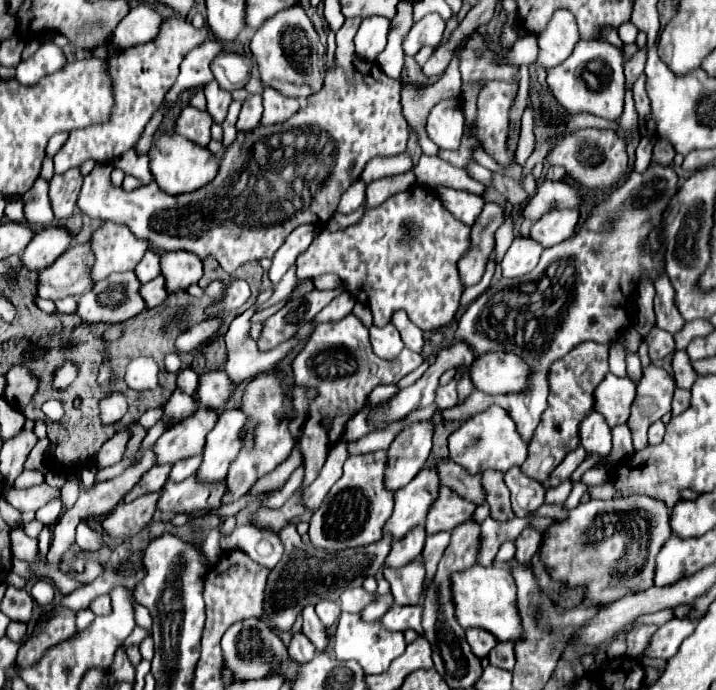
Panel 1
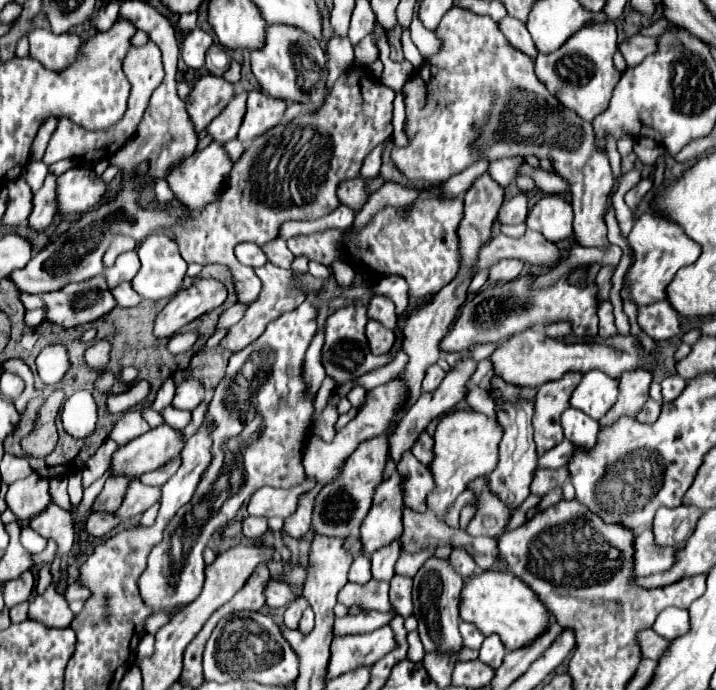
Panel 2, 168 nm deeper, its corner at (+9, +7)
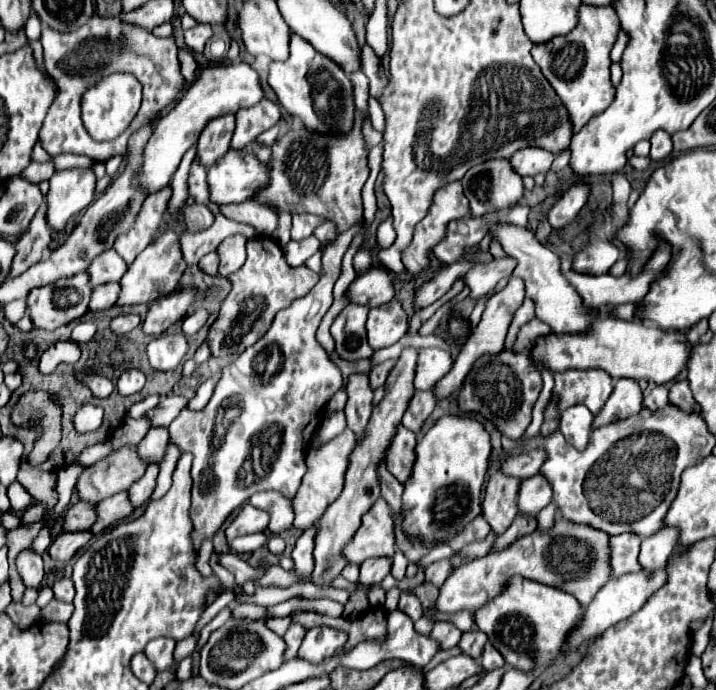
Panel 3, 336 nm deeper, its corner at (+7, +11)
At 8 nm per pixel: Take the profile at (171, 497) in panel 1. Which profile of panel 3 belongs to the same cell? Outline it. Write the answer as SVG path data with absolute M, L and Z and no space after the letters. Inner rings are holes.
M118 492L118 496L110 496L110 500L102 500L102 504L98 504L98 520L90 530L94 534L102 534L110 524L128 518L134 510L136 508L130 504L126 492Z

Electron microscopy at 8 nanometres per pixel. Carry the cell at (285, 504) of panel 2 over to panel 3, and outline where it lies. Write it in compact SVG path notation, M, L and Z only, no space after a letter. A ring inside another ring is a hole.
M246 504L240 514L234 518L234 522L226 528L226 538L228 542L234 540L236 536L244 536L244 534L254 534L254 532L262 532L266 530L270 522L270 514L266 510L258 510L250 504Z

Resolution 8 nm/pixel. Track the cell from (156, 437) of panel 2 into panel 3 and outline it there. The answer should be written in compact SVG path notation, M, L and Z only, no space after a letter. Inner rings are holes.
M122 446L114 450L112 456L106 456L106 460L100 460L82 472L76 486L80 500L96 504L116 492L128 490L146 468L146 460L138 456L138 446Z

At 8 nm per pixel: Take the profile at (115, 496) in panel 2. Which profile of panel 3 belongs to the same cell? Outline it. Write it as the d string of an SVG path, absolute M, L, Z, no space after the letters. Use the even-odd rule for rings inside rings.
M76 502L68 506L66 516L64 516L64 530L86 530L98 516L94 516L94 508L98 504L86 504L86 502Z

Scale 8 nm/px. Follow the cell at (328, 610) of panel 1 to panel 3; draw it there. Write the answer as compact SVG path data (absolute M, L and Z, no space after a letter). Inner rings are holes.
M294 622L290 624L290 628L288 628L286 634L284 634L284 642L288 644L288 650L286 650L286 654L284 654L286 660L290 660L290 658L294 658L294 656L298 654L298 648L300 648L300 644L302 644L306 632L308 632L308 628L302 630L300 624L294 624Z

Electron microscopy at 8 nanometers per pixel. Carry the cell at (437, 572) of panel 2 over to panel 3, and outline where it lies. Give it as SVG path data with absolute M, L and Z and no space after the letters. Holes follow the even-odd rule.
M420 584L420 586L416 586L414 590L412 590L418 598L420 598L420 602L422 602L422 608L426 610L426 608L430 608L430 606L434 606L434 600L438 598L438 592L440 592L440 588L438 586L434 586L434 584Z

